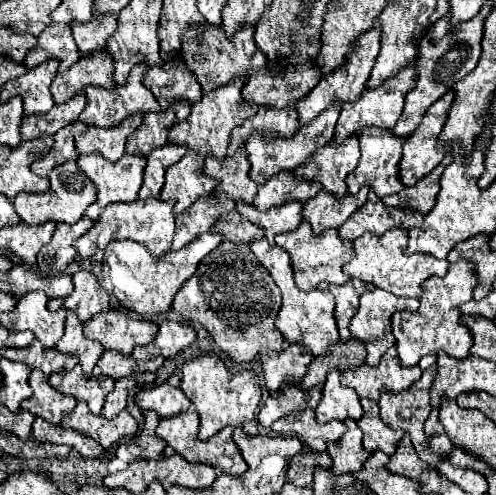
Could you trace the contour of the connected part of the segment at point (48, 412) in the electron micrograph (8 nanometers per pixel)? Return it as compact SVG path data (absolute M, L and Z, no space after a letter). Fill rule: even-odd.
M31 370L29 386L33 388L33 394L29 400L25 400L21 404L21 408L33 412L39 418L45 418L47 422L59 424L63 414L71 412L77 404L73 400L73 396L65 396L65 394L53 390L41 370Z

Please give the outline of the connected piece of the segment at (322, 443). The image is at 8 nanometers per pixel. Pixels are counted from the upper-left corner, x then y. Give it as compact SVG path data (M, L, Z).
M303 410L299 414L289 414L273 422L271 430L283 436L297 436L311 452L327 452L329 444L337 444L345 434L347 426L339 420L317 424L313 410Z

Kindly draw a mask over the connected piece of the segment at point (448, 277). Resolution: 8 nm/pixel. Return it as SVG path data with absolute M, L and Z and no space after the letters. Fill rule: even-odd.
M455 262L449 266L443 278L433 276L423 282L423 294L419 298L421 306L417 312L397 312L391 318L391 328L395 336L395 348L401 360L401 366L417 366L417 362L427 354L437 354L439 350L451 358L463 360L469 356L473 338L469 330L461 324L459 306L473 298L473 286L477 284L475 266L471 262Z

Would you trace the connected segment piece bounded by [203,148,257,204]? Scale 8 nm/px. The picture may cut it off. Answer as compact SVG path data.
M241 148L235 154L235 158L225 158L225 160L217 160L211 156L205 158L203 174L217 180L215 194L225 194L235 202L253 204L253 198L257 194L257 184L249 180L247 176L249 168L251 164L247 160L247 152L245 148Z

